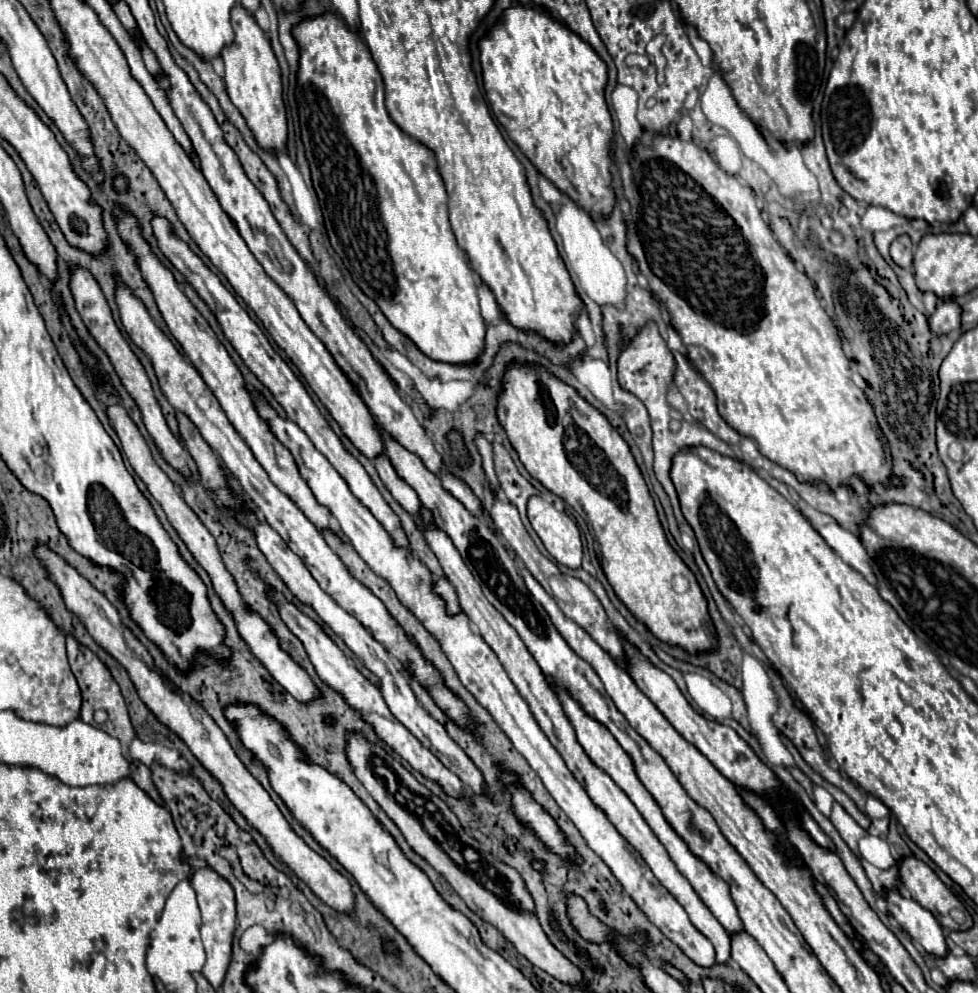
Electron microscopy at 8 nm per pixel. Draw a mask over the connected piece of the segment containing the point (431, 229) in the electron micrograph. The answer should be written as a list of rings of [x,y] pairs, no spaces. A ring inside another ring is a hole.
[[[327,11],[323,15],[315,17],[305,17],[293,27],[293,37],[297,39],[299,45],[299,69],[297,69],[297,85],[295,85],[295,101],[297,101],[297,111],[299,111],[299,127],[301,127],[301,143],[305,147],[305,157],[311,169],[311,179],[313,179],[313,189],[319,197],[319,205],[323,211],[325,219],[325,229],[331,241],[331,247],[335,253],[341,257],[343,265],[349,269],[353,281],[361,287],[361,291],[371,297],[379,309],[385,313],[385,317],[391,321],[395,329],[405,333],[409,339],[415,341],[415,345],[429,355],[435,361],[445,361],[445,363],[473,363],[477,355],[483,351],[483,337],[485,337],[485,321],[479,313],[479,299],[477,299],[477,281],[475,273],[469,269],[465,251],[455,241],[455,235],[449,225],[449,213],[447,213],[447,193],[445,185],[441,181],[441,175],[437,171],[433,153],[413,141],[409,135],[405,135],[389,117],[385,109],[385,93],[383,93],[383,83],[381,75],[377,71],[377,65],[373,63],[369,49],[365,47],[363,39],[359,39],[357,31],[351,29],[345,19],[337,11]]]

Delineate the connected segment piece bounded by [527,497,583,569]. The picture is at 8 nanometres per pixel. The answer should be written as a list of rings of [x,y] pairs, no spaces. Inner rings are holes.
[[[541,497],[529,499],[527,515],[549,555],[569,569],[579,569],[583,543],[577,525],[565,513],[557,511],[553,503],[547,503]]]

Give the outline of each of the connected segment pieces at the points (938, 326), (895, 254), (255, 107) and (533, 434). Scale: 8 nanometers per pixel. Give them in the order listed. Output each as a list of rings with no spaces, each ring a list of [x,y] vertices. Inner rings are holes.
[[[945,299],[937,305],[935,313],[931,315],[929,327],[933,333],[949,333],[961,327],[961,307],[953,299]]]
[[[899,235],[891,243],[891,257],[899,267],[903,267],[903,269],[911,267],[911,263],[913,263],[913,245],[911,245],[909,235]]]
[[[237,5],[231,11],[231,23],[235,29],[233,43],[225,45],[221,51],[221,59],[225,63],[225,87],[233,101],[233,105],[241,111],[241,115],[247,119],[249,129],[253,131],[255,139],[261,147],[273,151],[273,147],[285,149],[287,139],[287,117],[285,117],[285,105],[281,99],[281,71],[279,63],[275,59],[275,53],[271,49],[269,39],[253,19],[245,7]]]
[[[511,361],[501,379],[501,391],[497,395],[497,421],[505,429],[513,449],[517,451],[521,463],[529,471],[533,479],[537,479],[545,489],[559,495],[563,501],[567,501],[579,515],[587,521],[587,527],[595,539],[595,553],[597,559],[605,571],[607,581],[615,589],[617,597],[629,607],[629,611],[645,623],[655,637],[669,645],[679,645],[687,649],[689,653],[707,651],[715,645],[715,627],[711,625],[709,613],[707,613],[707,601],[695,581],[695,575],[691,569],[681,561],[681,557],[671,549],[663,527],[659,523],[653,499],[649,495],[649,489],[643,481],[643,475],[623,441],[623,437],[611,427],[607,417],[597,411],[585,397],[581,397],[571,385],[555,377],[549,369],[527,363],[527,361]],[[571,411],[571,417],[575,421],[575,437],[565,435],[563,417]],[[673,575],[685,575],[691,583],[687,593],[675,593],[671,587]]]

